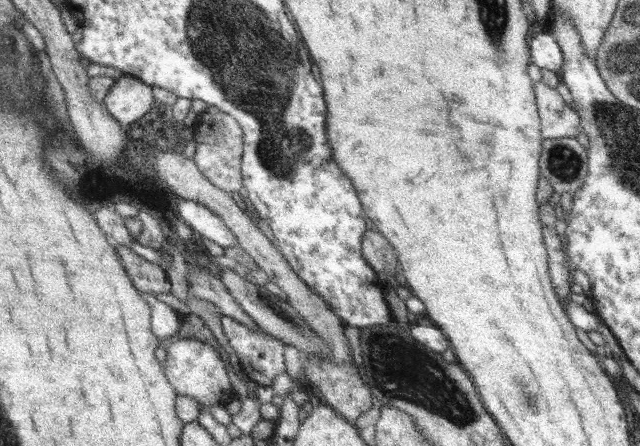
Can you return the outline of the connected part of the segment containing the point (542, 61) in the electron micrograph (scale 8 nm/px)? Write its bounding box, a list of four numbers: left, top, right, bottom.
[530,29,564,73]

